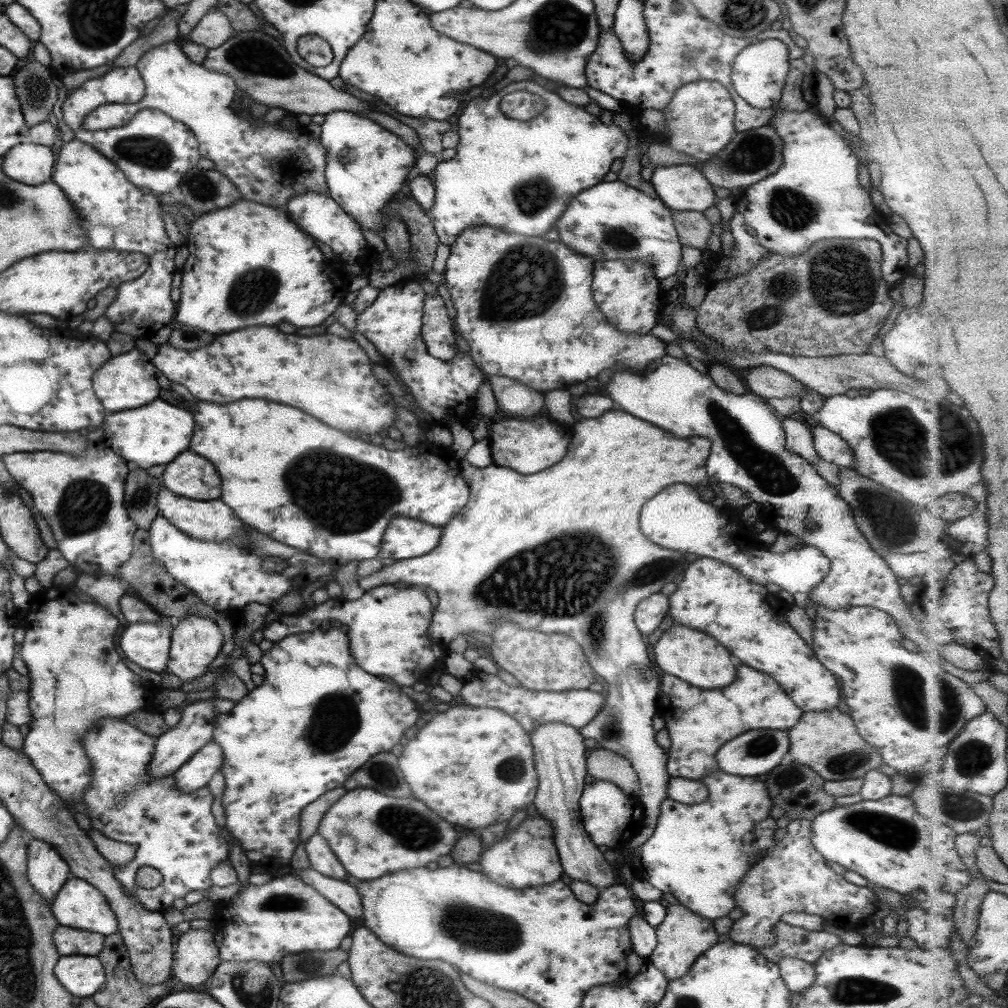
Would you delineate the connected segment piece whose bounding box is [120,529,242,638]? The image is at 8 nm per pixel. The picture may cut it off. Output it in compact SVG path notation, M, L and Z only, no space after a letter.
M140 530L134 533L133 536L133 551L131 557L120 568L120 578L123 581L128 581L131 586L134 586L138 592L136 595L142 596L141 600L146 604L154 604L152 608L160 612L162 616L176 616L181 621L187 616L199 616L200 618L208 618L213 620L221 630L224 638L232 635L234 632L231 628L233 618L237 618L242 610L219 611L213 609L213 606L206 605L200 598L196 598L186 586L178 582L166 569L163 562L157 560L151 549L149 531Z

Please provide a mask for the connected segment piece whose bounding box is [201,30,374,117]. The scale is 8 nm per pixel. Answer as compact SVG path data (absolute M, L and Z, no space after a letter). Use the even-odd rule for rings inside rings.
M254 30L238 32L229 38L222 46L209 49L204 62L201 64L206 70L227 74L237 84L239 90L247 94L270 94L270 96L256 96L254 102L266 104L272 108L283 108L294 116L306 114L328 115L334 110L348 112L374 110L366 101L354 98L354 95L345 91L338 91L329 81L304 70L298 66L291 56L280 46L278 40L264 32ZM274 94L274 96L272 96Z

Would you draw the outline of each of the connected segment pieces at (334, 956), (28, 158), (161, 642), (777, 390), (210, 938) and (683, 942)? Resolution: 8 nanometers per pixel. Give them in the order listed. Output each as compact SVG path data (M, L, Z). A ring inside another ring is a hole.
M340 947L329 951L298 951L287 954L281 960L286 983L307 981L337 972L337 966L349 959L349 951Z
M22 142L3 156L1 169L8 178L28 186L44 184L55 170L56 148Z
M137 622L129 623L120 638L120 648L122 648L127 662L134 662L140 668L152 670L158 674L166 673L166 665L169 659L171 647L171 632L160 622Z
M766 365L751 368L746 385L753 394L768 400L786 397L803 398L807 394L807 387L794 380L793 376Z
M190 929L175 944L172 974L186 986L198 986L221 963L215 936L208 930Z
M670 903L666 910L664 920L655 928L657 947L648 957L648 960L662 971L669 981L673 981L683 977L700 954L704 954L705 950L718 943L719 934L714 929L713 921L702 918L680 903Z

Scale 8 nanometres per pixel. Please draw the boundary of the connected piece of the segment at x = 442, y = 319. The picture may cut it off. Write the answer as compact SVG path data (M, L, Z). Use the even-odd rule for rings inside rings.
M440 292L435 297L427 294L425 298L421 332L428 354L432 357L452 361L458 355L452 320Z

